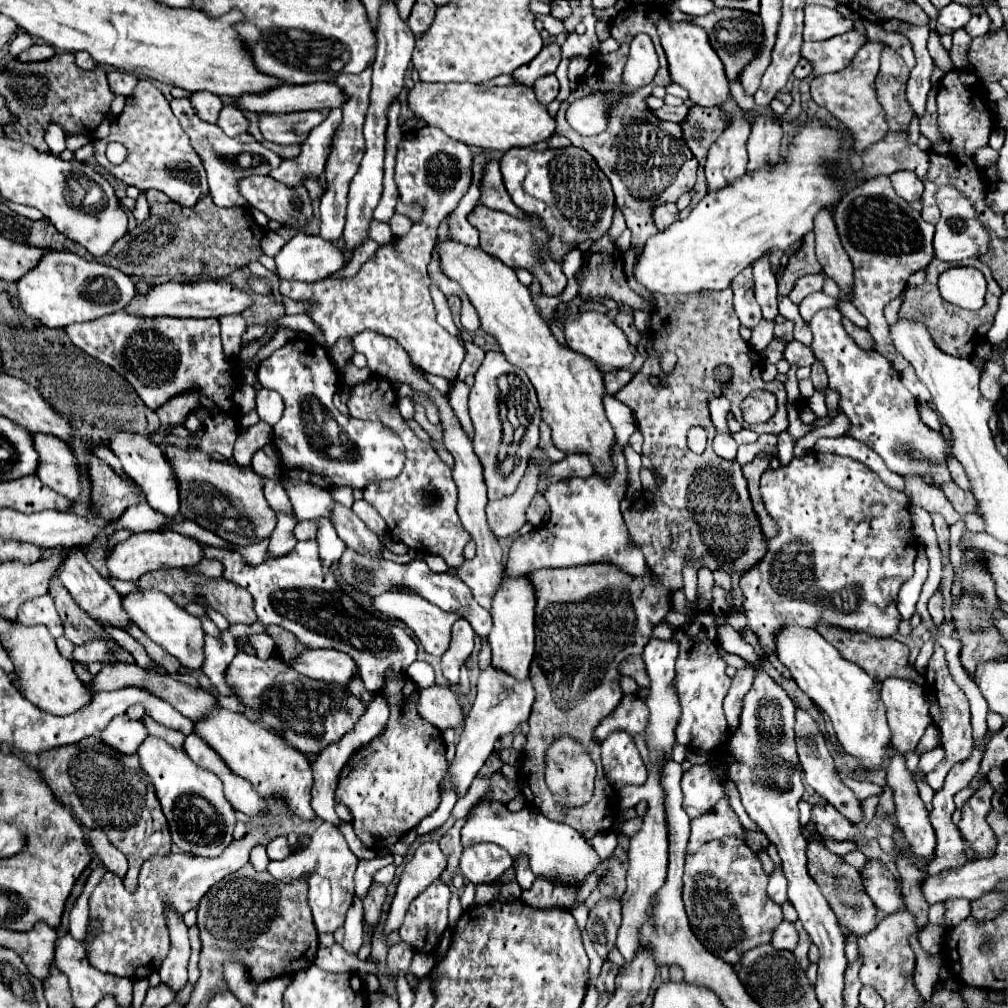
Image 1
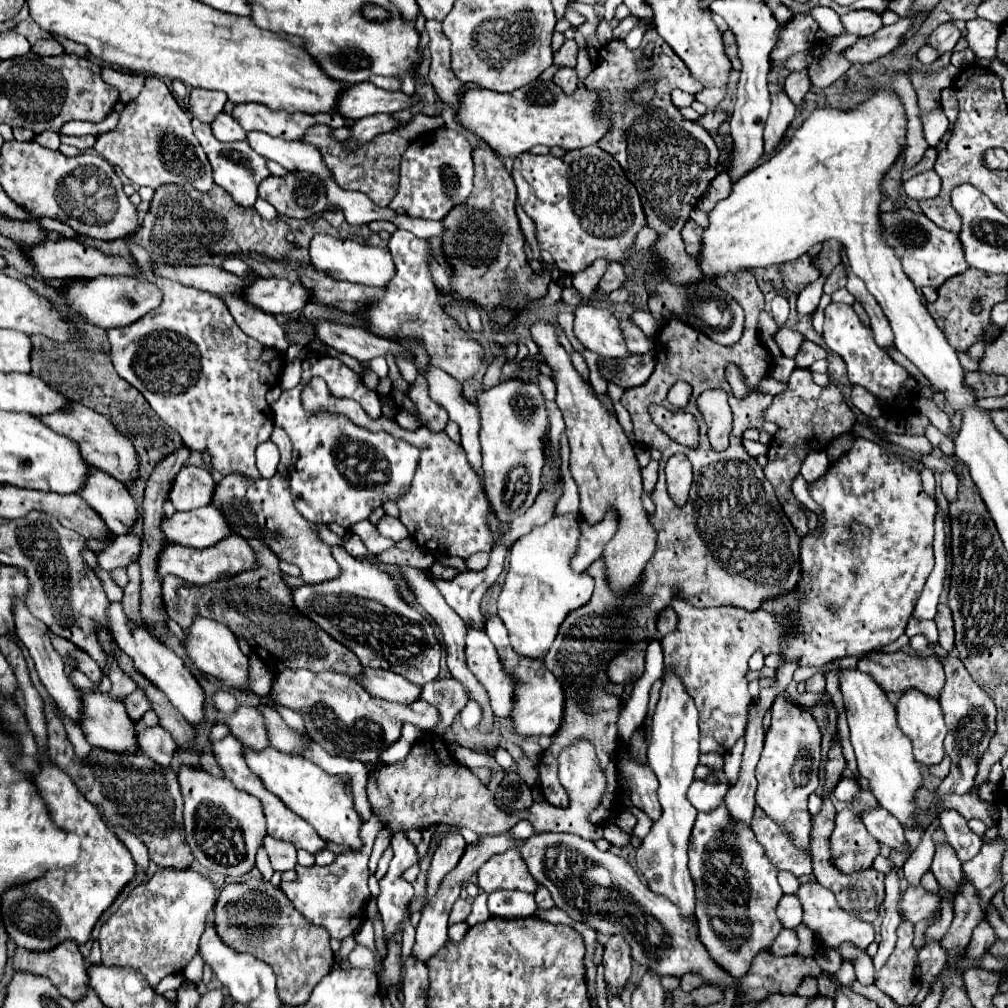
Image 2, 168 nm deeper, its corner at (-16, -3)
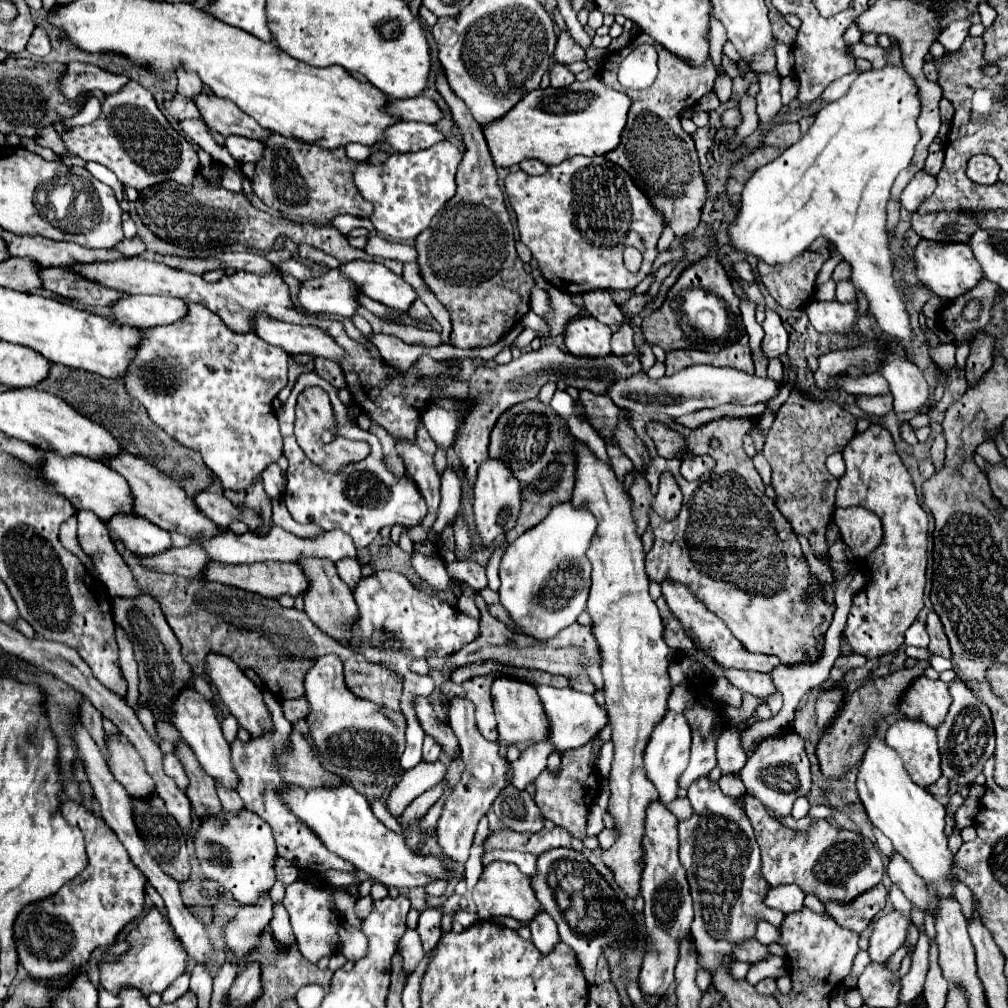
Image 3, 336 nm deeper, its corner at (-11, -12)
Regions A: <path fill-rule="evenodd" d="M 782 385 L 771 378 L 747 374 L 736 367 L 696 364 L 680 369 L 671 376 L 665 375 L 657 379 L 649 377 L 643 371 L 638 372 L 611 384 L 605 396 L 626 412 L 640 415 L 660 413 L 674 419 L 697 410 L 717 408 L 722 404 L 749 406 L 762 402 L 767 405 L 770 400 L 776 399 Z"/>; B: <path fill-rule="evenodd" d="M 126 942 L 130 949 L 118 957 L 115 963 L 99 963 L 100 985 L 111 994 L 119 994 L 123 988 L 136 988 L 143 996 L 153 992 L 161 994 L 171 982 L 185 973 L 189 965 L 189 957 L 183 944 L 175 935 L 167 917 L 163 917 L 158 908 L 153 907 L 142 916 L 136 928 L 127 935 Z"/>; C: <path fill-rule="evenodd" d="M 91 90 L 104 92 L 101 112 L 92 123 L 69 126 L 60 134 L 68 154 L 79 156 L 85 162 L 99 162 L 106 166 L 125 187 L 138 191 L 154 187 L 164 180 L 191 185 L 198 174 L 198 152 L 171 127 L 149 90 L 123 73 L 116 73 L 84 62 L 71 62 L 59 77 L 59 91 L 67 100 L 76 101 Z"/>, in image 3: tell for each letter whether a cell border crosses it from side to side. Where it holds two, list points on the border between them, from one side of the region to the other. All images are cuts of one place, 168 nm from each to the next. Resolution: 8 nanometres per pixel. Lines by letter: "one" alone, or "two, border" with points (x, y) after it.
A: one
B: one
C: two, border (129, 81), (117, 90), (105, 94)

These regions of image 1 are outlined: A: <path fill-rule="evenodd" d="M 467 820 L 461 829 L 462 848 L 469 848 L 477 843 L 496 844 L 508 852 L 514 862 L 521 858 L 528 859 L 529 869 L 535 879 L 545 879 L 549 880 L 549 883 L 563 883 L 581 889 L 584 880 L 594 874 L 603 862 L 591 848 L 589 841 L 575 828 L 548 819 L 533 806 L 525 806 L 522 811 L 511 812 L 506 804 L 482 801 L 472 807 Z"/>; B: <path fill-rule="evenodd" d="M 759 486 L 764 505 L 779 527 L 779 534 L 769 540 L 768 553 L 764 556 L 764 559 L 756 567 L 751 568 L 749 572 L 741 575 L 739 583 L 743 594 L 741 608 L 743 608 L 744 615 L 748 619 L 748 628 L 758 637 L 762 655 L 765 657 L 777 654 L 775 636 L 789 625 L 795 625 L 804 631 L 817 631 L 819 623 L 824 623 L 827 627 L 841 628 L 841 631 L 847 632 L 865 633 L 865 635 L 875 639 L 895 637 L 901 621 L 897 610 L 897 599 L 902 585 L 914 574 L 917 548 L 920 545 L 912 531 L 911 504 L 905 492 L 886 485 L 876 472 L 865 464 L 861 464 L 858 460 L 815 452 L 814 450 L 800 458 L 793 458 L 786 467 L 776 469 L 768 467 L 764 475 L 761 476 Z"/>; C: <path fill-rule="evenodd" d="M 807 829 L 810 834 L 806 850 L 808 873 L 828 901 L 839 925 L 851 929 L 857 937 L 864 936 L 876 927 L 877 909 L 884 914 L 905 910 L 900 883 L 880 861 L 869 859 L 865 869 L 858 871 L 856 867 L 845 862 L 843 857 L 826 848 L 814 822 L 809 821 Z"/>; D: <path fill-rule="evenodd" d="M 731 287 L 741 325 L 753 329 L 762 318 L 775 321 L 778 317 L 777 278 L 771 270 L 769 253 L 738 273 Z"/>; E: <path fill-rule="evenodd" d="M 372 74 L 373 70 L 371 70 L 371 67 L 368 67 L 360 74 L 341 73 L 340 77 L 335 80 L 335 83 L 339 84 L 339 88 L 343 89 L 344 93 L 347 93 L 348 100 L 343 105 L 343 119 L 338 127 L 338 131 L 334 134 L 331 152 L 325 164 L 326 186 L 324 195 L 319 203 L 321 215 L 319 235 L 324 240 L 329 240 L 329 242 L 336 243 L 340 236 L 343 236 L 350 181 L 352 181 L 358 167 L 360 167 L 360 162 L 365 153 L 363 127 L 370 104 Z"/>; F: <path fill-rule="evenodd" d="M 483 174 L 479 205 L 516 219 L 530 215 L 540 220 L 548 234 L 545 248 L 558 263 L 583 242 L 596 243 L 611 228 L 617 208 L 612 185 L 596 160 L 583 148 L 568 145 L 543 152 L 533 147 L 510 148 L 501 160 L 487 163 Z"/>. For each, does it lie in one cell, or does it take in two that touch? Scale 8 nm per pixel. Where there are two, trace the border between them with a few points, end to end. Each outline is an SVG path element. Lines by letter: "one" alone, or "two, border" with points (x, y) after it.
A: one
B: one
C: two, border (861, 871), (864, 891), (877, 908)
D: two, border (752, 265), (753, 292), (763, 317)
E: one
F: two, border (499, 161), (498, 165), (503, 186), (511, 201), (526, 215)

